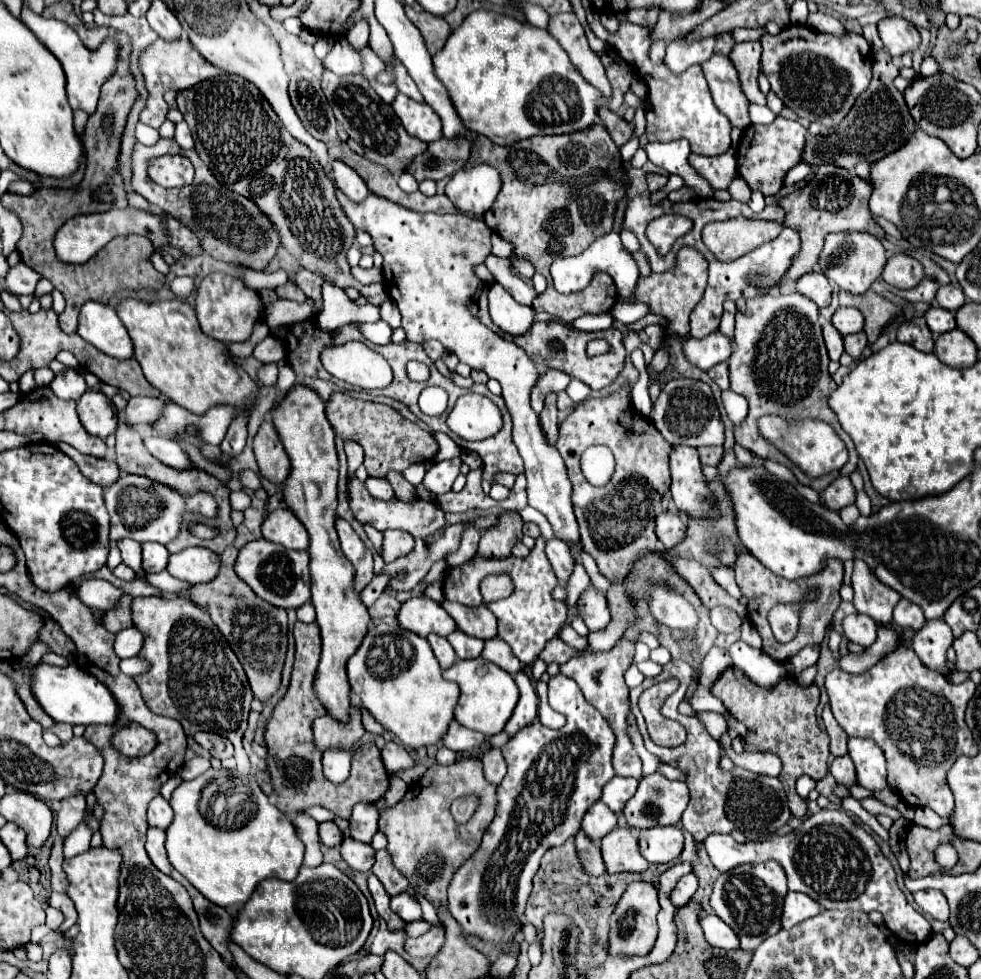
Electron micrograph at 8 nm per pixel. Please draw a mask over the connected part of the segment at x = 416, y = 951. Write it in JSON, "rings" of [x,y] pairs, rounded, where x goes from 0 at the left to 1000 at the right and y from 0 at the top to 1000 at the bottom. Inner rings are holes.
{"rings":[[[441,944],[441,948],[433,956],[417,958],[413,962],[413,970],[421,979],[439,979],[445,974],[450,964],[452,964],[452,948],[448,948],[448,944]]]}

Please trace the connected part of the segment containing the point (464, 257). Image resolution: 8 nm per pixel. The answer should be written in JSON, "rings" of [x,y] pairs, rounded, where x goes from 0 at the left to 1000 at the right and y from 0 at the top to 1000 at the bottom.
{"rings":[[[341,192],[341,198],[362,235],[376,237],[382,253],[390,261],[392,294],[397,294],[397,302],[409,317],[409,333],[415,339],[415,347],[448,347],[472,372],[492,378],[511,392],[513,409],[523,427],[523,449],[535,470],[539,517],[558,527],[568,550],[576,554],[590,552],[578,476],[568,458],[558,451],[549,425],[539,415],[541,396],[549,388],[549,378],[533,355],[492,333],[488,325],[476,317],[478,302],[482,302],[490,290],[482,274],[492,270],[501,259],[498,231],[492,225],[470,219],[427,219],[380,196],[376,196],[370,206],[356,204],[346,192]]]}

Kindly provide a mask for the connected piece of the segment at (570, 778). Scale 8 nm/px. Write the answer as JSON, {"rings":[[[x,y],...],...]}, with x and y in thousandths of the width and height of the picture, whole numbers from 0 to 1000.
{"rings":[[[574,688],[562,691],[560,719],[566,721],[566,725],[578,733],[576,742],[570,746],[562,746],[549,735],[545,735],[511,764],[513,774],[517,778],[517,791],[507,805],[505,836],[494,848],[490,864],[466,887],[456,907],[460,936],[472,946],[474,954],[482,954],[492,960],[521,962],[523,956],[529,954],[533,942],[533,927],[541,911],[541,899],[549,887],[551,874],[560,866],[572,864],[580,854],[590,850],[594,831],[604,819],[611,817],[615,803],[627,793],[623,782],[627,748],[621,737],[607,723],[602,723],[602,719],[598,719],[586,695]]]}

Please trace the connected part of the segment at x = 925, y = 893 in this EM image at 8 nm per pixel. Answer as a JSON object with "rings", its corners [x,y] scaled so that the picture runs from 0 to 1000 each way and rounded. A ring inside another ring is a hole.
{"rings":[[[937,909],[931,913],[933,923],[953,940],[967,940],[967,923],[957,909]]]}

